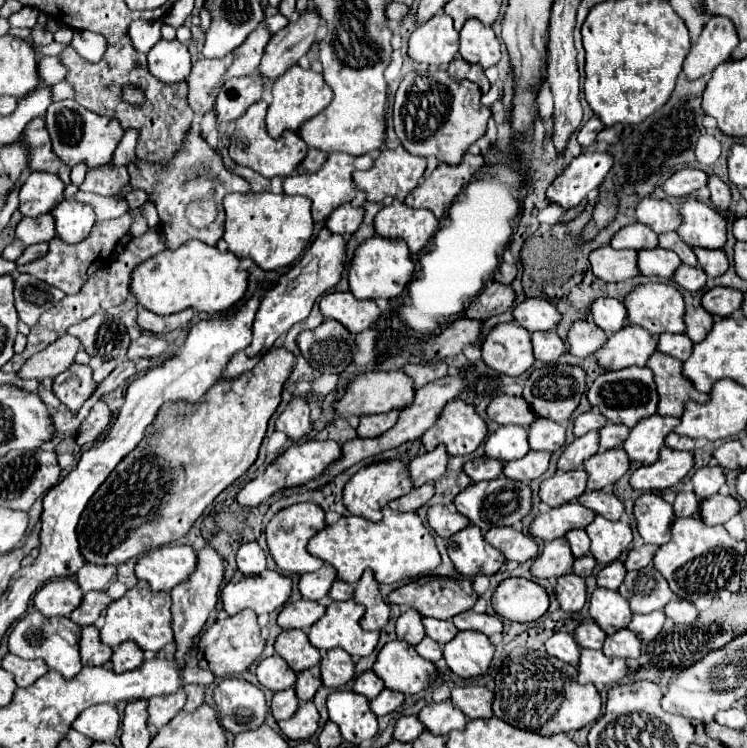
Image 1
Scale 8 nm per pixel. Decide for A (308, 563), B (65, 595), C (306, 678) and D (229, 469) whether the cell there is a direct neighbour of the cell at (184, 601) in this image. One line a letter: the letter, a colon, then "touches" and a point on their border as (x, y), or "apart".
A: apart
B: apart
C: apart
D: apart

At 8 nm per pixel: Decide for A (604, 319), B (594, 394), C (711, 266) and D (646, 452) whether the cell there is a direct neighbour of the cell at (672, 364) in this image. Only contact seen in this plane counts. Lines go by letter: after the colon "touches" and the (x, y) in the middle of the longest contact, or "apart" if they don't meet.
A: apart
B: touches (655, 386)
C: apart
D: touches (667, 415)

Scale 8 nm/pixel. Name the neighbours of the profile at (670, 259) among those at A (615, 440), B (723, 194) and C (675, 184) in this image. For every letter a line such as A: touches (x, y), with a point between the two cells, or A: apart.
A: apart
B: apart
C: apart

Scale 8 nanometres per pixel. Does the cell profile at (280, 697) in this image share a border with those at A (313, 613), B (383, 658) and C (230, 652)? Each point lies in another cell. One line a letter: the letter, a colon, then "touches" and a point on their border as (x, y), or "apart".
A: apart
B: apart
C: apart

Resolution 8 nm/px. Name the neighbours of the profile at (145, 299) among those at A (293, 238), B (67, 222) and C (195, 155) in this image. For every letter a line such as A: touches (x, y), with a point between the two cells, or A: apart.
A: touches (234, 254)
B: apart
C: touches (189, 240)

